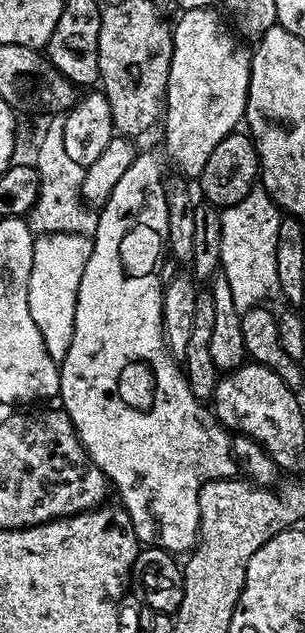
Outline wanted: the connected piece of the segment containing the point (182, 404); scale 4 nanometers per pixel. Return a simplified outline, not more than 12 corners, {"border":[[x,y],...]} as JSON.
{"border":[[165,173],[99,209],[59,401],[138,542],[185,555],[230,430],[165,343]]}

